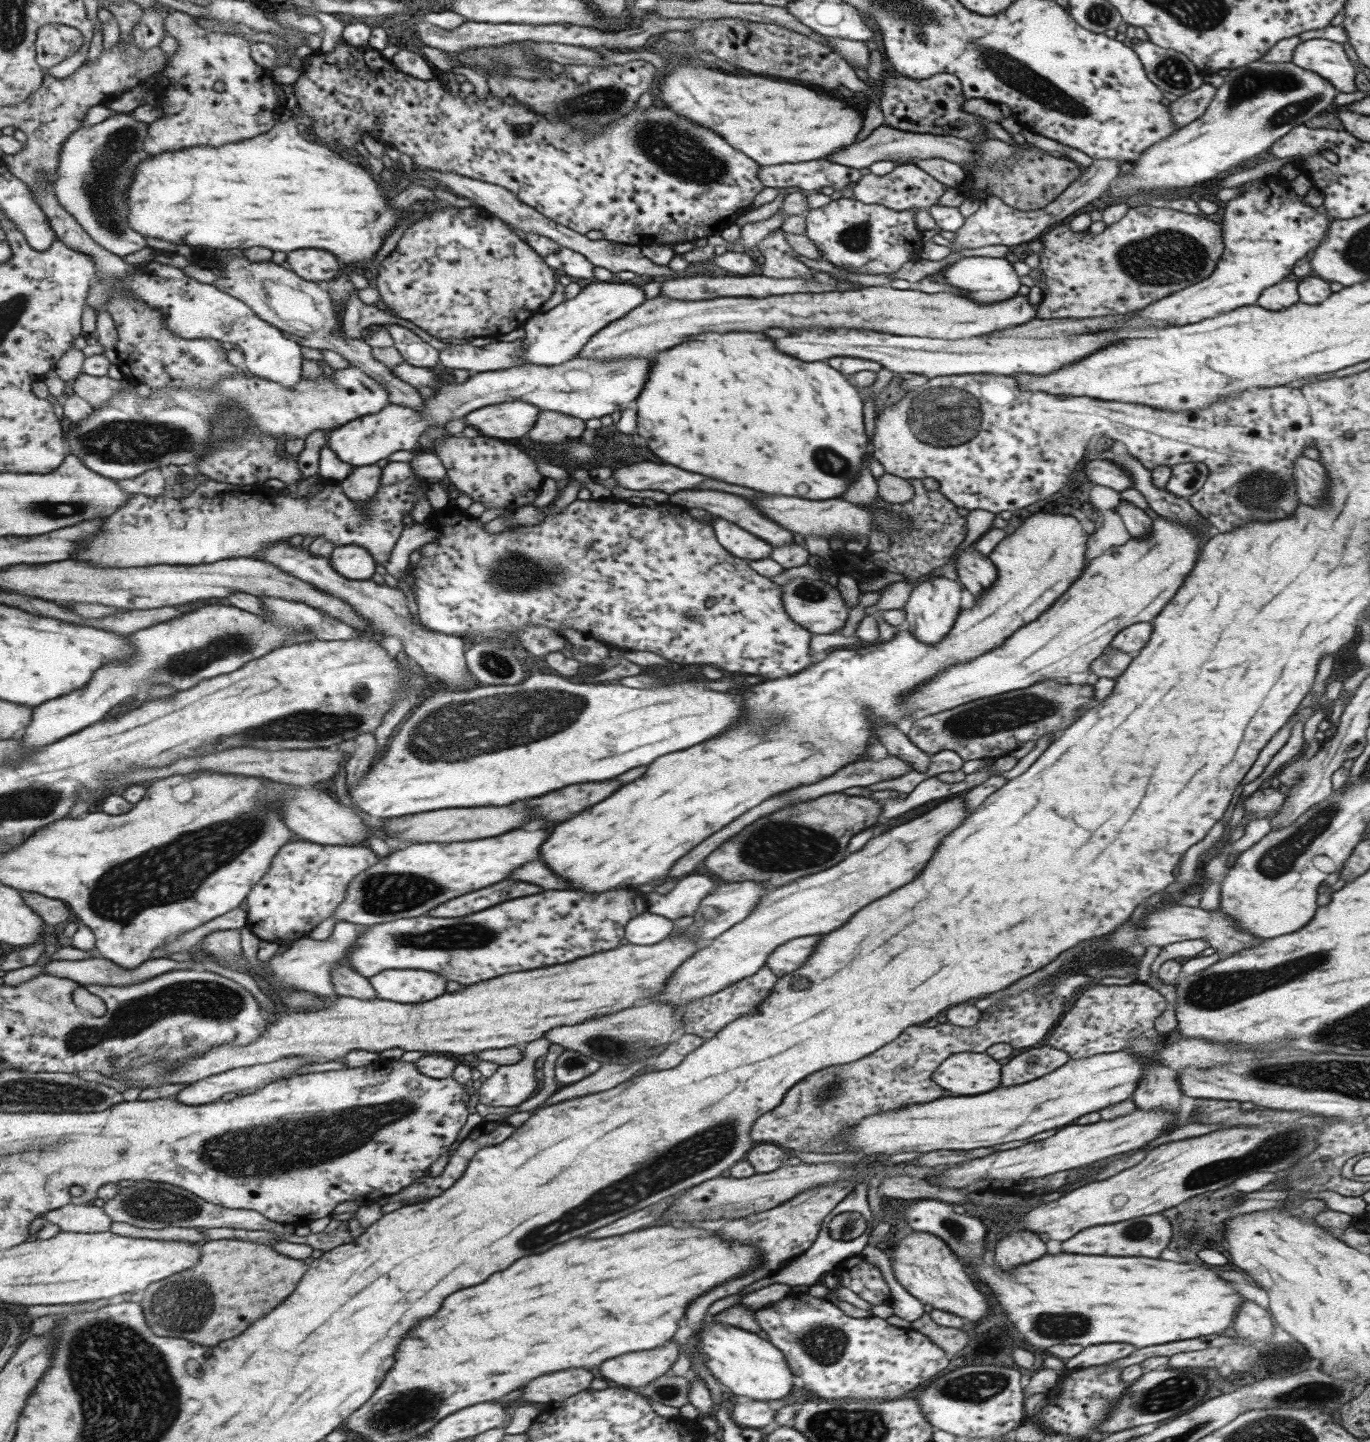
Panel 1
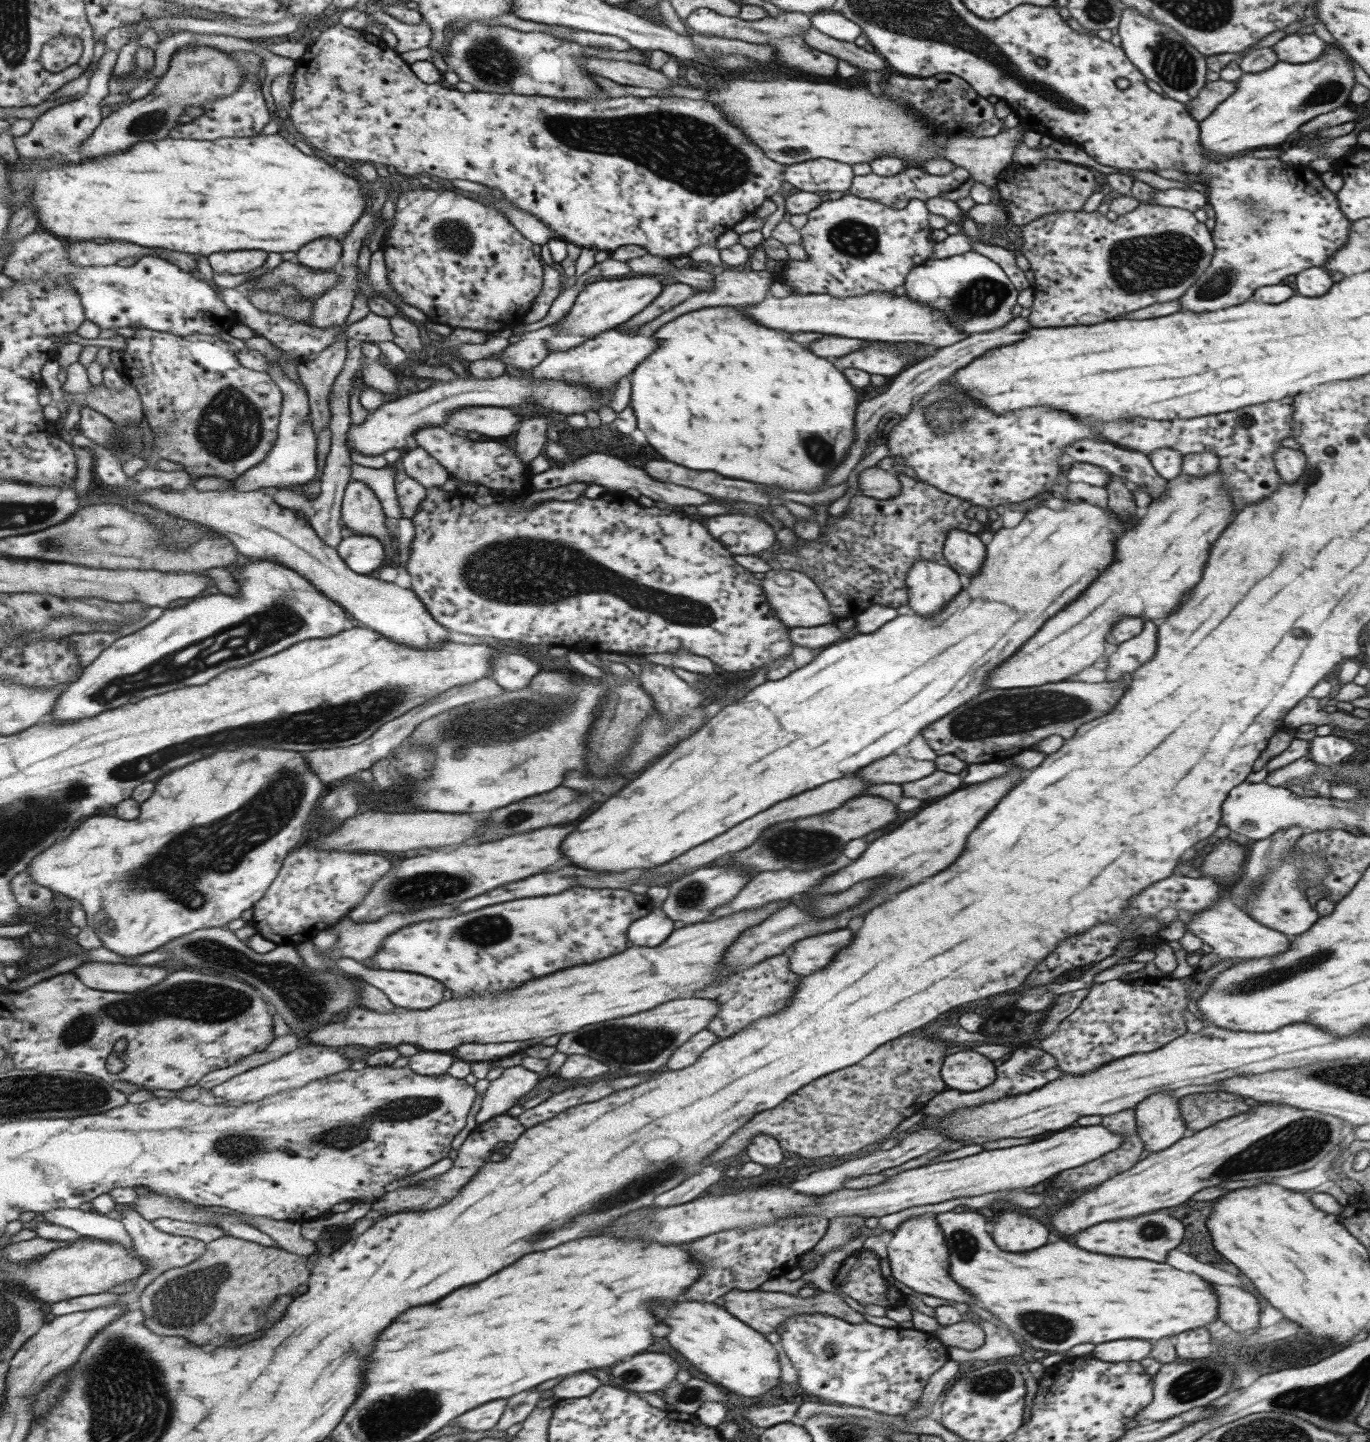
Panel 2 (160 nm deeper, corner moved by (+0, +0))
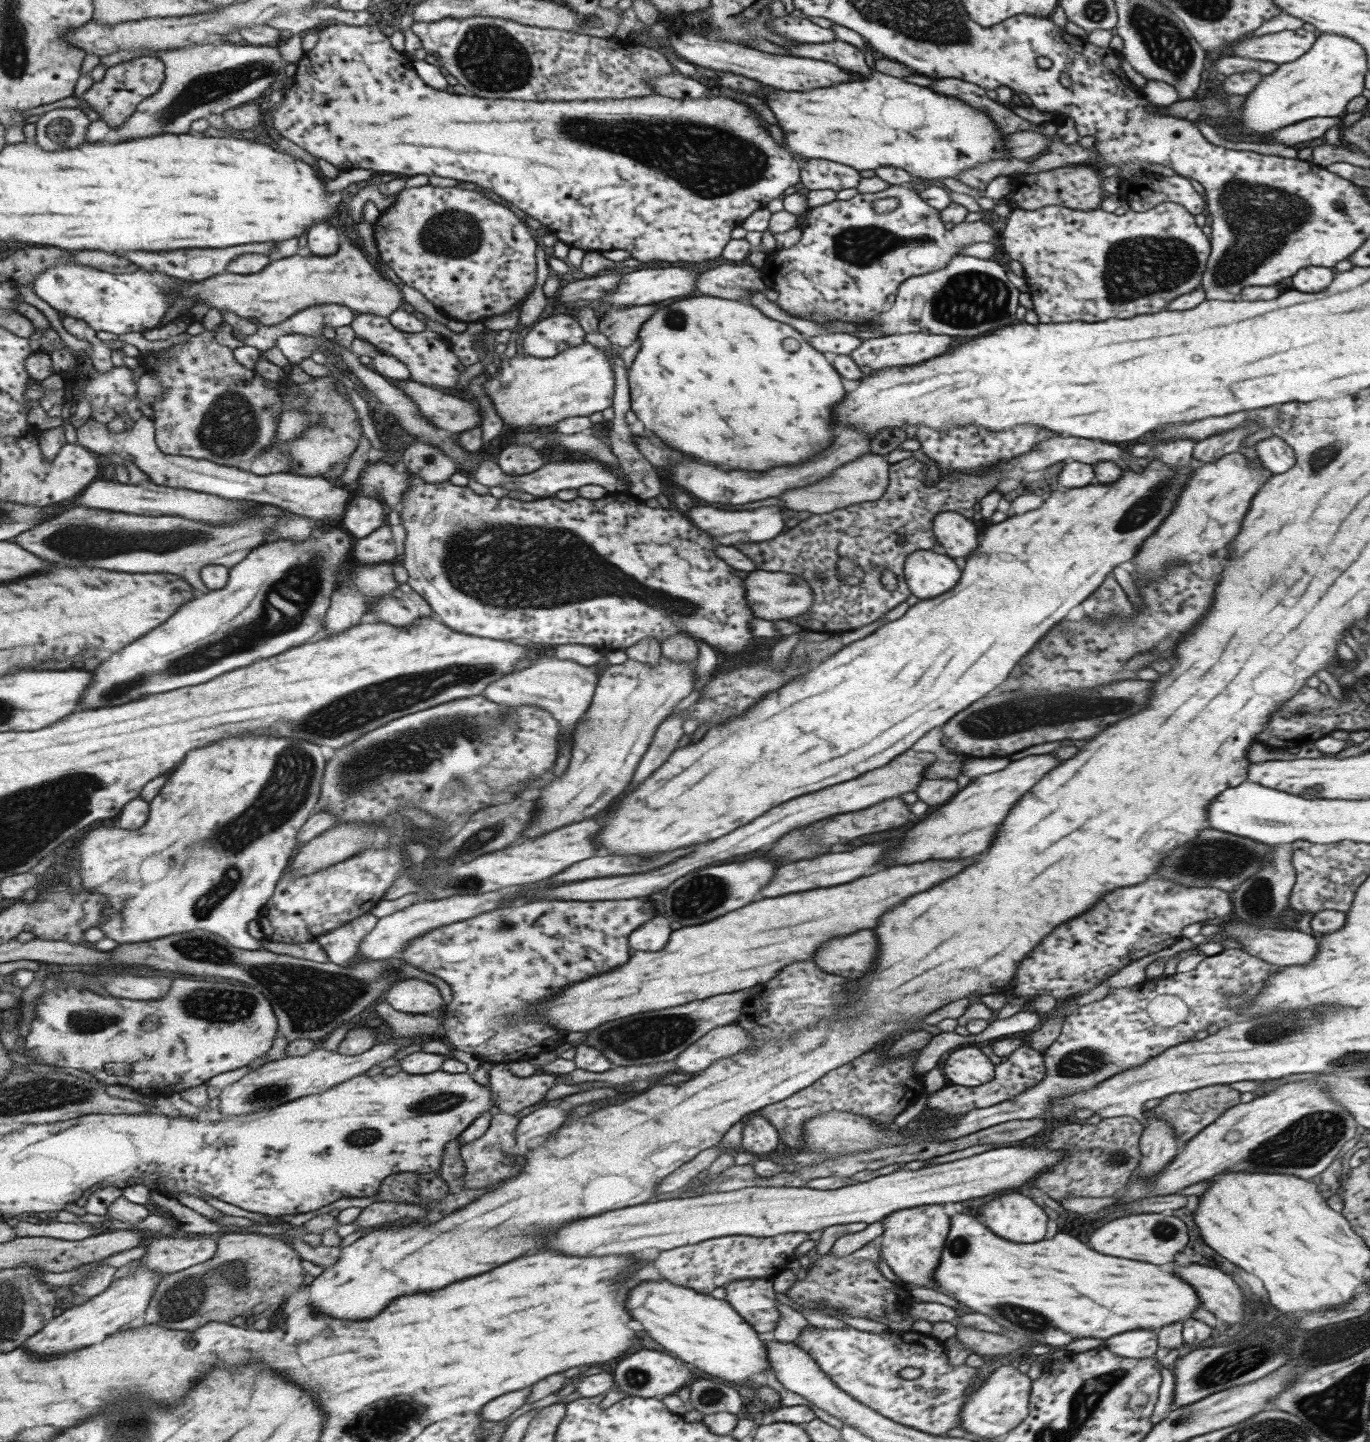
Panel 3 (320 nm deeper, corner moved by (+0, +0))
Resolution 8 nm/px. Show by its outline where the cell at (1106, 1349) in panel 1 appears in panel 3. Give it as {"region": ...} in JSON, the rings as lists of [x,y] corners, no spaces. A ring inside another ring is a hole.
{"region":[[[1129,1330],[1105,1340],[1105,1348],[1123,1358],[1153,1357],[1157,1347],[1157,1338],[1149,1330]]]}

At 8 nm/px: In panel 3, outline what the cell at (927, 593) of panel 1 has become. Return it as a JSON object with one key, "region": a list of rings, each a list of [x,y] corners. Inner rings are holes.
{"region":[[[939,549],[909,553],[902,572],[910,594],[919,601],[935,598],[952,589],[960,577],[960,569],[953,559]]]}

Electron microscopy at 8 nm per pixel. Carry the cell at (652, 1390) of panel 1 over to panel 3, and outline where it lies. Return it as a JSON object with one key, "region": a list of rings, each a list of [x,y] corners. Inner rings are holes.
{"region":[[[695,1378],[689,1385],[689,1404],[702,1415],[727,1412],[739,1413],[741,1398],[735,1389],[708,1379]]]}

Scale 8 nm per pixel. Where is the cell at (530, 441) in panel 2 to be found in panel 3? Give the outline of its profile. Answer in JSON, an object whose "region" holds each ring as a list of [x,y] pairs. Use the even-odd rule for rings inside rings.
{"region":[[[513,444],[497,454],[497,466],[509,476],[521,476],[537,470],[541,462],[535,462],[535,450],[531,446]]]}

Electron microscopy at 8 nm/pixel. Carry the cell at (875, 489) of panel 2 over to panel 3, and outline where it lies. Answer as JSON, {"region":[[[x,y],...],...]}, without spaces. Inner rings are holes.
{"region":[[[867,453],[861,458],[855,458],[843,466],[839,466],[829,478],[823,478],[821,482],[815,482],[811,486],[785,490],[777,496],[777,500],[783,502],[785,508],[791,510],[806,510],[812,515],[821,515],[838,508],[845,508],[851,504],[871,502],[877,500],[888,485],[888,466],[886,456]]]}

